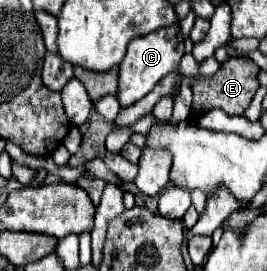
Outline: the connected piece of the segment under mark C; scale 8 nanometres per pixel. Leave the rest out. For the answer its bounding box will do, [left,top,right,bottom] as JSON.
[119,24,183,108]

